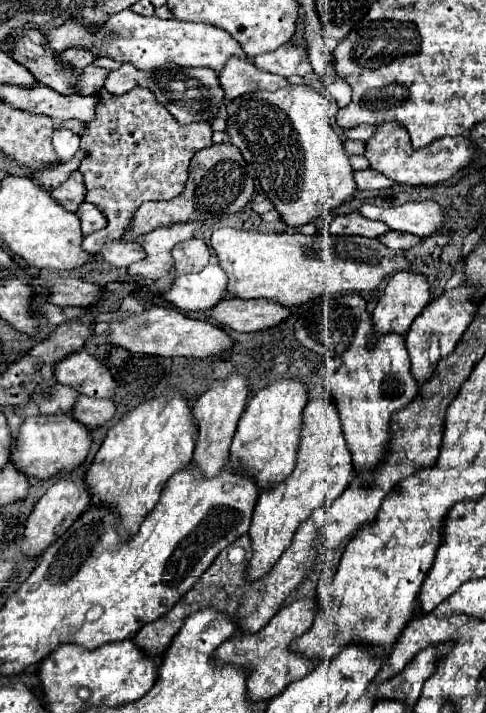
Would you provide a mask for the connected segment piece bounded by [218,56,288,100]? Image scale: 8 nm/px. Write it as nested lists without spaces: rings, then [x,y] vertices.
[[[238,56],[228,58],[224,68],[218,72],[218,82],[224,90],[226,100],[242,96],[244,92],[252,92],[252,90],[260,90],[260,88],[272,90],[272,88],[280,88],[280,86],[288,84],[284,78],[258,70],[246,58],[238,58]]]

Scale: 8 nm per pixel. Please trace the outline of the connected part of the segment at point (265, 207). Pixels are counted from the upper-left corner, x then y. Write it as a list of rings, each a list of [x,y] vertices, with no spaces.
[[[260,192],[260,194],[252,200],[252,204],[250,204],[250,206],[252,206],[252,210],[254,210],[254,212],[258,212],[258,214],[270,212],[270,210],[274,208],[274,206],[272,206],[272,202],[268,200],[268,196],[266,196],[264,192]]]

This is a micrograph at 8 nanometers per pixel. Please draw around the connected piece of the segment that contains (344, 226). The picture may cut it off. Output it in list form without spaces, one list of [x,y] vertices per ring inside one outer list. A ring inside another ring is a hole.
[[[358,212],[338,214],[332,218],[330,224],[318,226],[318,232],[322,232],[322,234],[346,234],[346,236],[356,234],[356,236],[366,236],[366,238],[378,238],[386,230],[388,230],[388,226],[374,222],[374,220],[366,220]]]

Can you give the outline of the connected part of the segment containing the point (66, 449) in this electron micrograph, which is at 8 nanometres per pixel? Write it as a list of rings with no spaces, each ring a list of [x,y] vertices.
[[[68,414],[26,416],[10,448],[10,460],[18,472],[46,480],[58,472],[72,470],[74,466],[82,464],[88,456],[90,442],[92,440],[90,440],[88,428]]]

